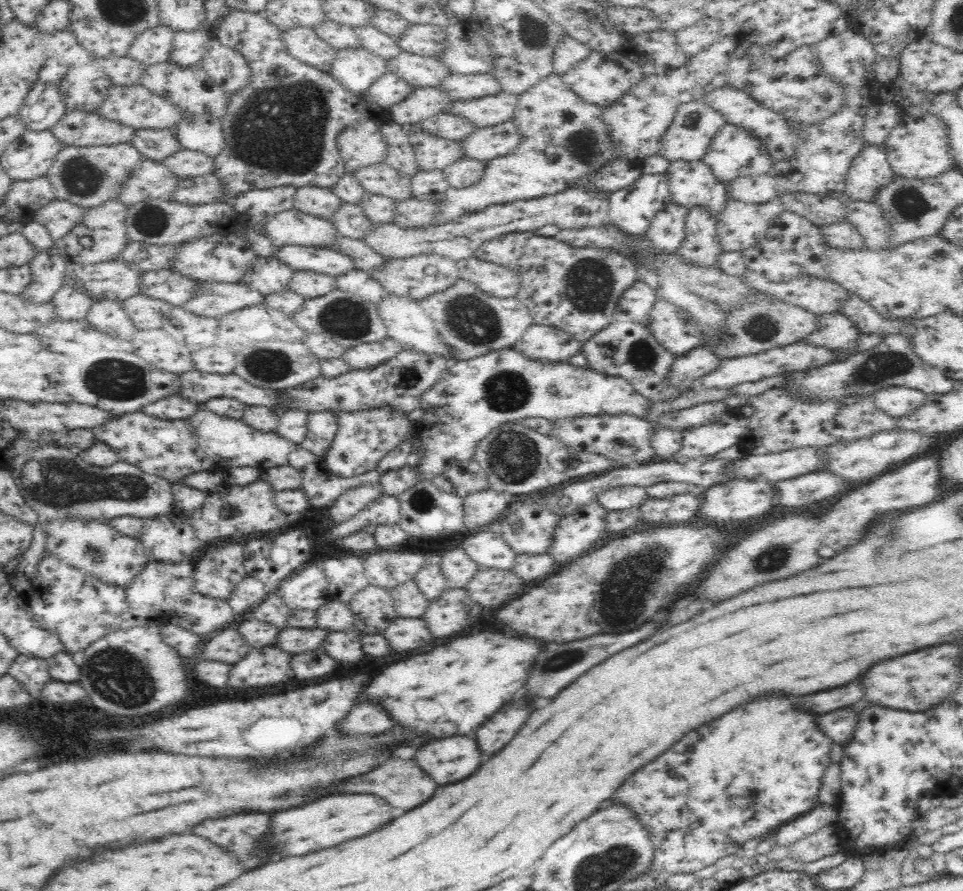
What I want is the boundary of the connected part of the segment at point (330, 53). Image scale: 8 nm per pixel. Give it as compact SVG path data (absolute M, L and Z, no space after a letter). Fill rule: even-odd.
M300 25L282 31L282 39L288 52L296 60L321 70L328 70L338 50L320 38L313 28Z

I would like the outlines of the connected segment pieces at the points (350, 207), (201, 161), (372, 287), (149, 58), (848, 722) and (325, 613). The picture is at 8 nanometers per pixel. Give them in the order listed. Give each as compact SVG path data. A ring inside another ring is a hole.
M344 202L336 209L330 222L336 228L338 235L362 241L364 236L375 227L359 204Z
M182 148L172 156L168 156L162 164L170 168L174 175L181 178L201 177L209 174L213 169L215 160L213 157L201 152Z
M357 267L346 274L338 275L336 280L336 288L347 290L352 295L363 300L377 303L388 295L387 289L374 279L373 276L368 275L366 271L362 271Z
M163 24L146 29L134 38L127 55L148 65L169 61L174 34L175 31Z
M838 710L838 712L820 716L818 722L820 722L819 728L822 728L826 735L830 736L829 742L835 750L848 744L854 738L854 730L858 724L858 712ZM838 744L842 744L842 746L838 746Z
M333 596L315 611L318 628L331 631L348 631L356 624L353 611L348 604L340 603Z

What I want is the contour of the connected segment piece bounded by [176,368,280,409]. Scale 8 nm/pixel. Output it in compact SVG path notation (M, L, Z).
M193 368L190 372L176 375L180 382L176 395L186 398L190 403L202 406L210 398L228 397L236 398L250 406L266 406L274 409L280 402L278 391L256 388L248 381L236 374L201 373Z

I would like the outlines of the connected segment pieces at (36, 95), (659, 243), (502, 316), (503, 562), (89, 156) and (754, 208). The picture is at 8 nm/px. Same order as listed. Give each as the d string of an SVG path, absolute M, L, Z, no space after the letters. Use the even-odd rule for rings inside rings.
M39 81L27 93L17 116L27 129L40 132L51 130L69 110L58 84Z
M674 202L668 203L651 220L650 228L644 236L664 252L674 252L680 248L685 236L688 208Z
M462 278L456 280L452 286L448 286L446 290L434 292L434 295L420 300L417 306L427 322L432 324L432 328L438 330L442 343L448 345L451 350L455 350L459 360L512 347L519 342L521 337L527 336L525 330L534 323L528 307L516 296L492 297L480 290L474 283Z
M494 528L494 532L478 532L470 538L466 538L464 542L456 542L456 544L462 544L462 548L467 552L474 562L477 562L482 569L488 570L488 568L506 568L506 570L516 570L517 562L515 550L503 539L500 532Z
M130 143L90 145L89 147L64 145L60 152L56 154L52 167L47 171L46 178L51 183L55 199L90 208L110 200L117 200L117 195L121 190L118 185L124 183L131 176L133 169L142 164L142 160L144 160L144 156Z
M781 196L765 203L730 198L716 216L716 237L720 243L720 252L742 252L753 247L756 234L762 234L768 228L768 222L785 209Z

